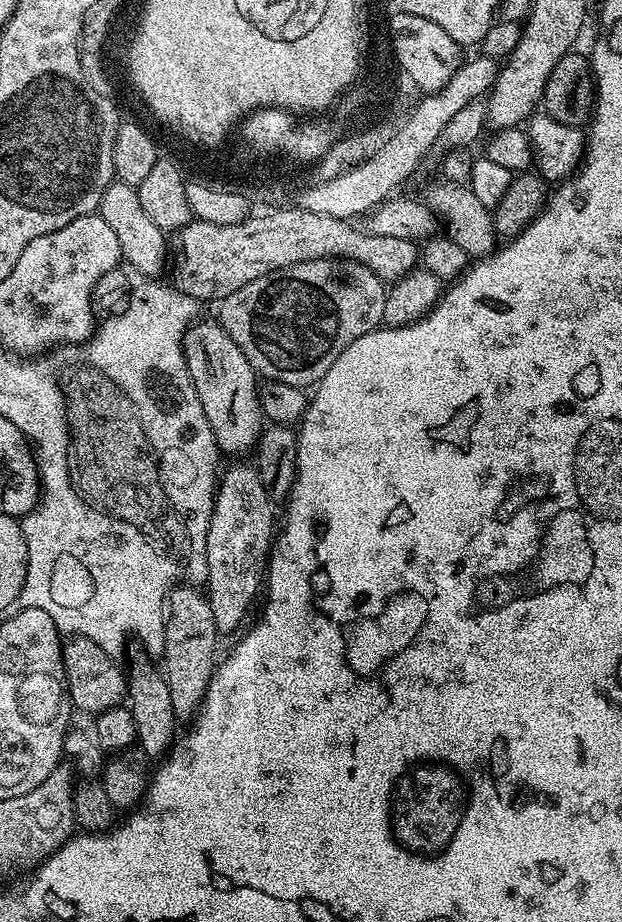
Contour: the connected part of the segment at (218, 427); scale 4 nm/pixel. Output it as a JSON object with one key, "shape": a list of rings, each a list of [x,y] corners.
{"shape":[[[198,320],[188,328],[183,340],[184,357],[195,393],[202,404],[221,453],[240,454],[253,449],[264,428],[260,408],[258,377],[249,360],[219,321]]]}

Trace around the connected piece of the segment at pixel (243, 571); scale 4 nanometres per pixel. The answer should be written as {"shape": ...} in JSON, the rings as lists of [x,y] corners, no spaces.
{"shape":[[[251,463],[234,464],[221,473],[206,538],[206,599],[219,633],[230,632],[239,626],[259,586],[261,589],[274,540],[272,508],[260,473]]]}

